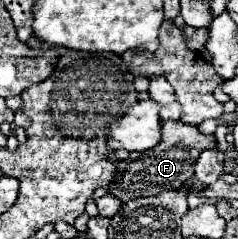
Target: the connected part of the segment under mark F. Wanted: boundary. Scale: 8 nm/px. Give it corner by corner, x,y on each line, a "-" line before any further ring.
174,120
164,122
162,124
162,138
160,138
160,142
154,148
150,148
146,152
132,152
126,160
118,162
118,170
114,172
114,182
112,182
110,190
108,190
108,194
118,198
120,202
126,202
126,200
134,200
138,196
152,196
152,194
158,194
162,190
178,190
188,178
194,176
194,164
196,164
200,152
210,148
210,140
214,140
214,144
216,144
214,136
200,134
196,130
196,126
188,126
188,124
174,122

